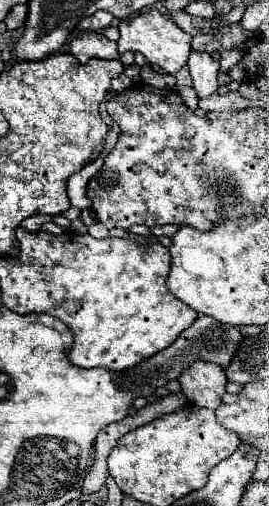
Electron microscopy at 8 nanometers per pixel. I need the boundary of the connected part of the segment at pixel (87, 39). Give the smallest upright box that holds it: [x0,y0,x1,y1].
[69,32,133,66]

